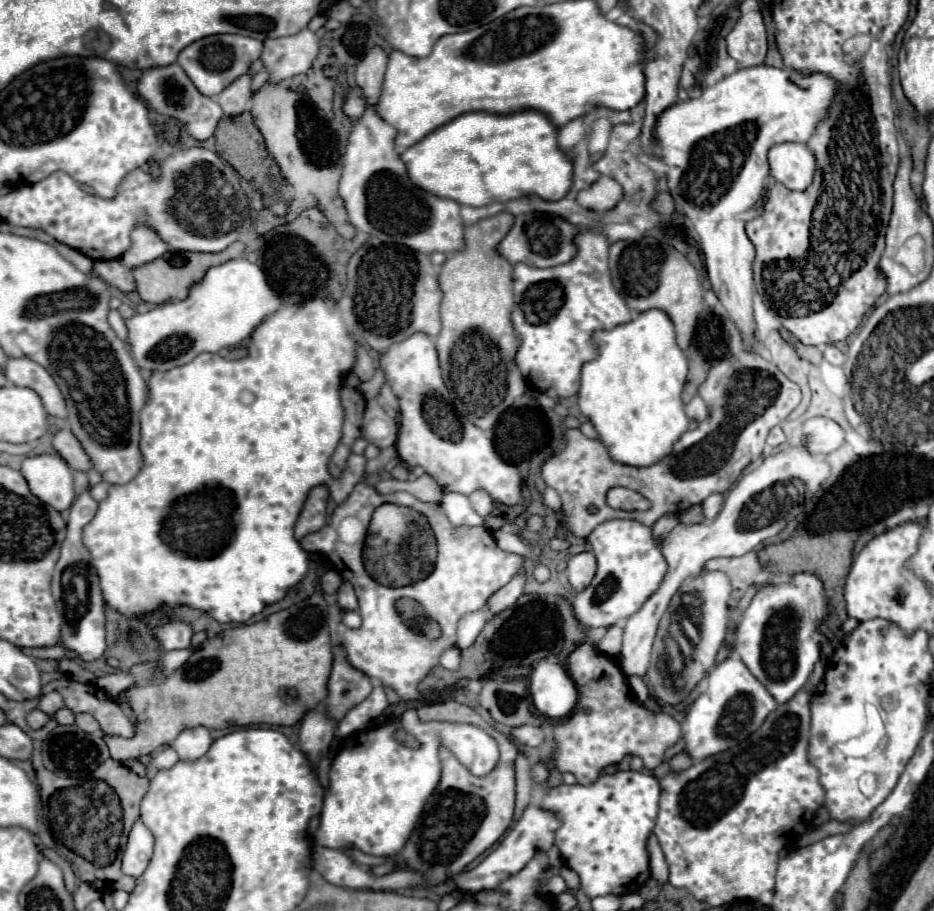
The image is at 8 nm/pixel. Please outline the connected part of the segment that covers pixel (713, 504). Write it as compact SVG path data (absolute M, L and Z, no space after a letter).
M712 493L712 495L702 503L706 519L714 519L714 517L720 513L722 503L724 503L724 493Z

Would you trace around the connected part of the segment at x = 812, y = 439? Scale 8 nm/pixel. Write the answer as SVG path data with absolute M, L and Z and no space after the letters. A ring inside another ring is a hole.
M828 417L810 419L806 425L806 433L808 433L808 447L820 449L820 453L836 451L846 437L844 429Z

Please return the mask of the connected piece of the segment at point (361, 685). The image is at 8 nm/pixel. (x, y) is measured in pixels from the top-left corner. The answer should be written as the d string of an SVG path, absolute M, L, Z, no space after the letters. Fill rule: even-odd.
M344 653L334 657L328 679L328 697L324 707L328 715L340 721L350 709L360 705L372 691L372 681L362 671L354 669Z

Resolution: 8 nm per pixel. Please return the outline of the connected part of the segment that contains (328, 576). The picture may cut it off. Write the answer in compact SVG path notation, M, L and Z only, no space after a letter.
M326 571L322 577L320 577L320 583L322 583L322 591L326 593L326 595L334 595L338 589L340 589L340 585L342 585L342 577L336 573L336 571Z

